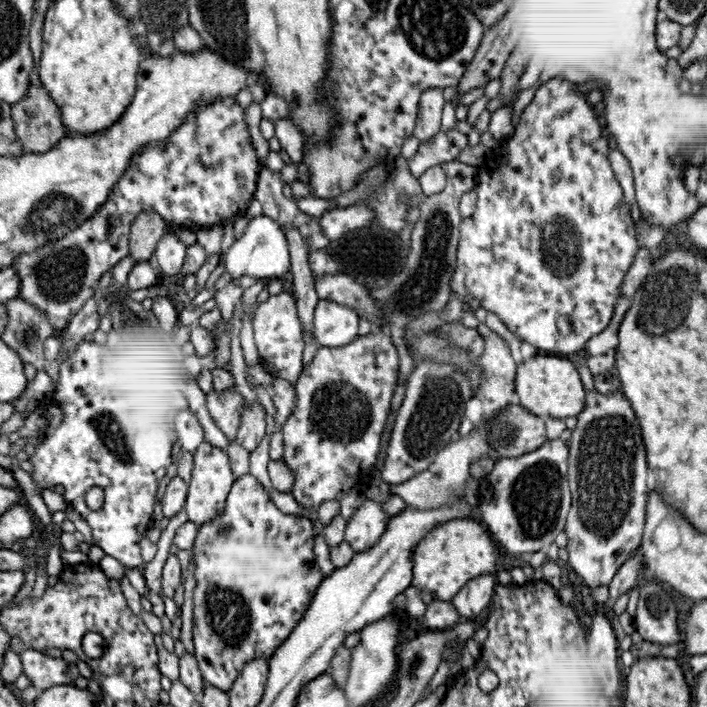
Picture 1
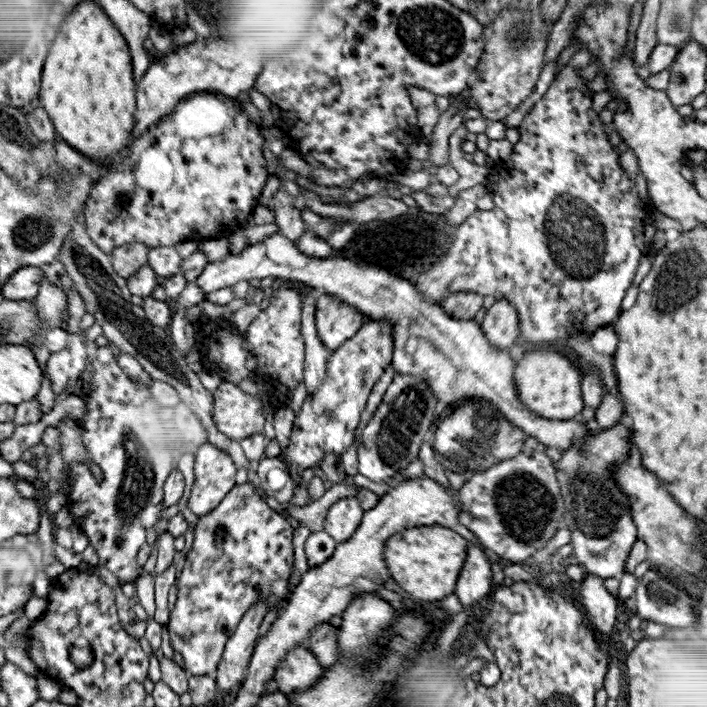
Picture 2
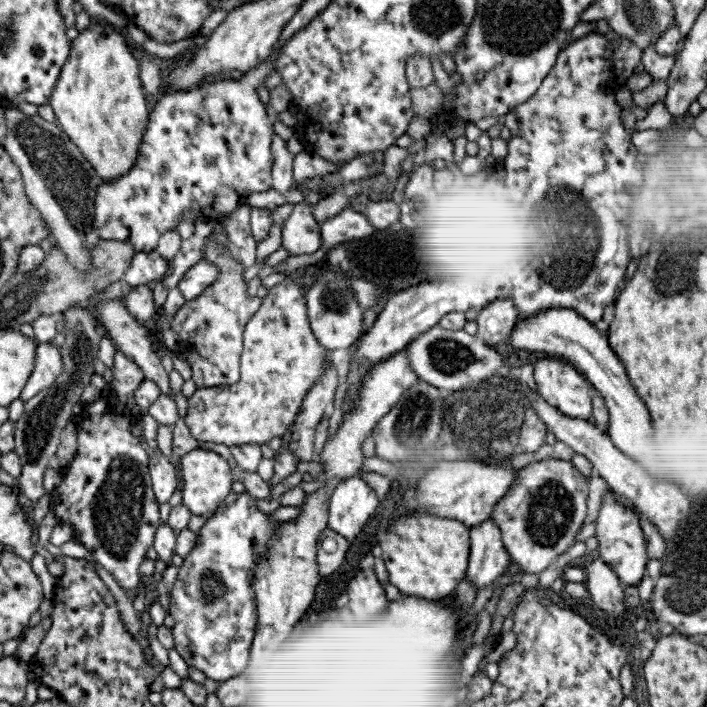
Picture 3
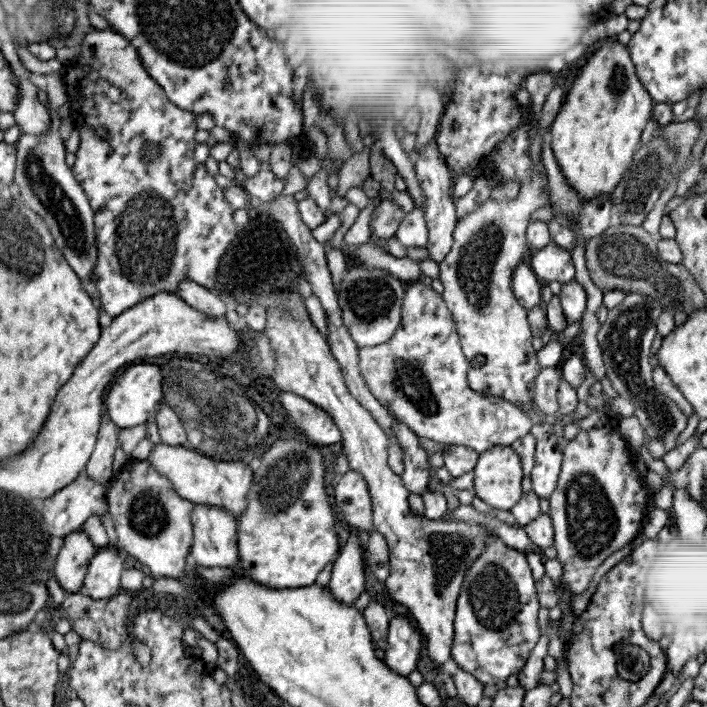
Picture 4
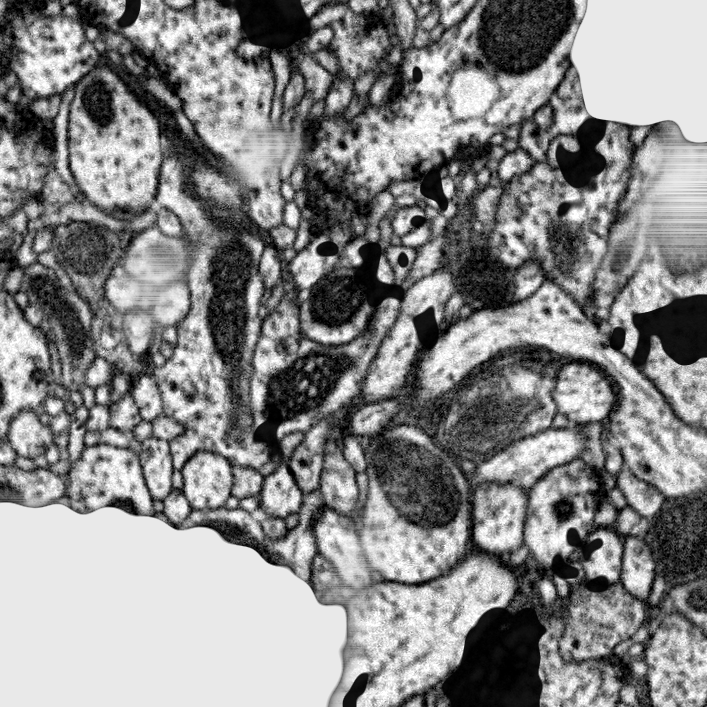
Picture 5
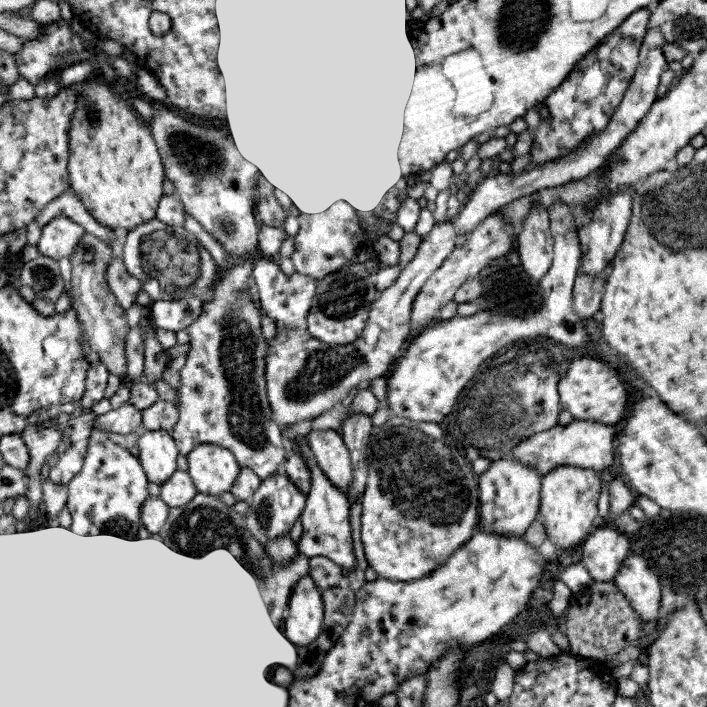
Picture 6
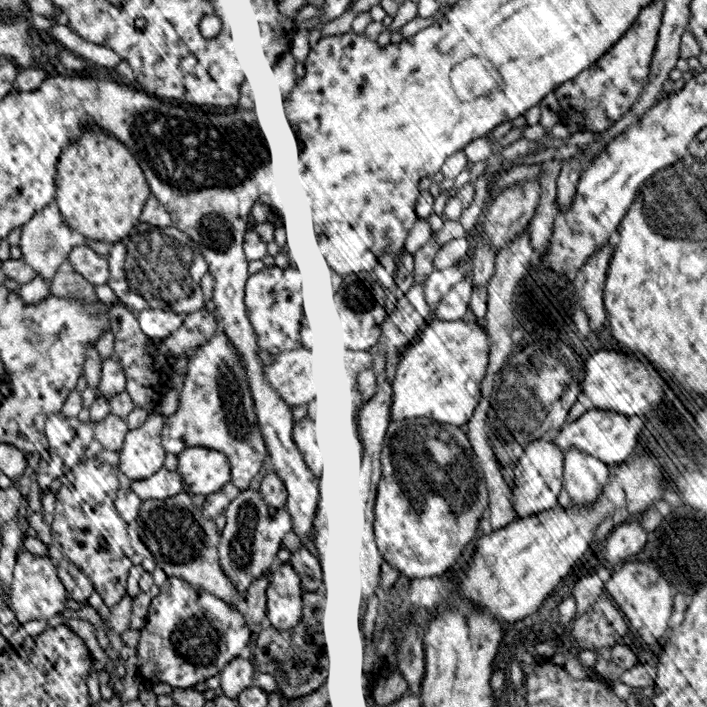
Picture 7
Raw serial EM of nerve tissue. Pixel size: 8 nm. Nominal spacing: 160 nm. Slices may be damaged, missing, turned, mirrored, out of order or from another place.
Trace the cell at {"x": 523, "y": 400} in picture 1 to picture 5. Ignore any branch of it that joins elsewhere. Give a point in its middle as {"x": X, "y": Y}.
{"x": 582, "y": 392}

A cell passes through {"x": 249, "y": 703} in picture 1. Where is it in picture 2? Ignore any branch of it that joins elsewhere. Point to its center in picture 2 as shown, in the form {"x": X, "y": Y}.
{"x": 237, "y": 652}

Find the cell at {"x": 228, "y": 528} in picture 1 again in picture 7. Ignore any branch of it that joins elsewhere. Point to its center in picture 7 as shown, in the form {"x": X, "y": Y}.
{"x": 188, "y": 635}

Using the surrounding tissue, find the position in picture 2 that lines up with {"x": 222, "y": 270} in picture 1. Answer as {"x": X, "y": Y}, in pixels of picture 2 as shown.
{"x": 218, "y": 278}

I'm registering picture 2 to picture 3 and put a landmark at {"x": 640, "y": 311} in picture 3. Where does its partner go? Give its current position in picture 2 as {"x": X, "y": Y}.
{"x": 647, "y": 312}

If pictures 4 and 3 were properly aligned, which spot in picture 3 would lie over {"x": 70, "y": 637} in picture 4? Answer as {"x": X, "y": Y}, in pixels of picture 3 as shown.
{"x": 636, "y": 637}

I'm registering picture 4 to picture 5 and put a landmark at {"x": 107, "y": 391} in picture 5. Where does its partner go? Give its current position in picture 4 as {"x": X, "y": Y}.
{"x": 592, "y": 386}

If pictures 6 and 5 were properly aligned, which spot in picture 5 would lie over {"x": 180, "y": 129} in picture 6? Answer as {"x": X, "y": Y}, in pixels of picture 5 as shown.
{"x": 186, "y": 133}

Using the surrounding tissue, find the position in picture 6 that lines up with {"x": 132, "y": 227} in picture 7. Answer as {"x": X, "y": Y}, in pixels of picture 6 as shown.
{"x": 148, "y": 225}

